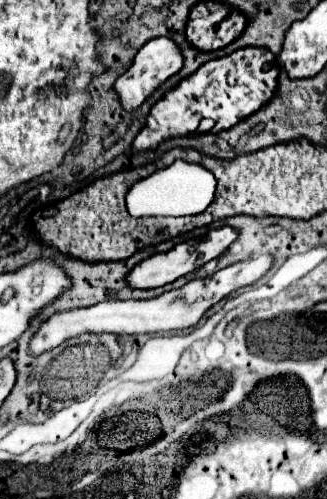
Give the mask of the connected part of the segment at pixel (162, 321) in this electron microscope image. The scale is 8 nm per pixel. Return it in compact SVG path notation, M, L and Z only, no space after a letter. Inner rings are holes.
M263 254L259 258L243 260L237 264L231 264L213 276L207 276L203 280L191 280L179 290L165 292L157 298L149 300L105 300L89 308L77 308L69 312L61 312L51 316L47 322L41 324L39 332L33 336L29 344L29 352L33 356L39 356L47 350L57 348L61 342L79 336L83 332L113 332L113 334L139 334L139 332L169 332L169 330L181 330L181 328L191 328L195 326L201 316L215 306L219 300L227 298L231 292L255 284L259 278L267 274L267 270L273 266L273 256Z

